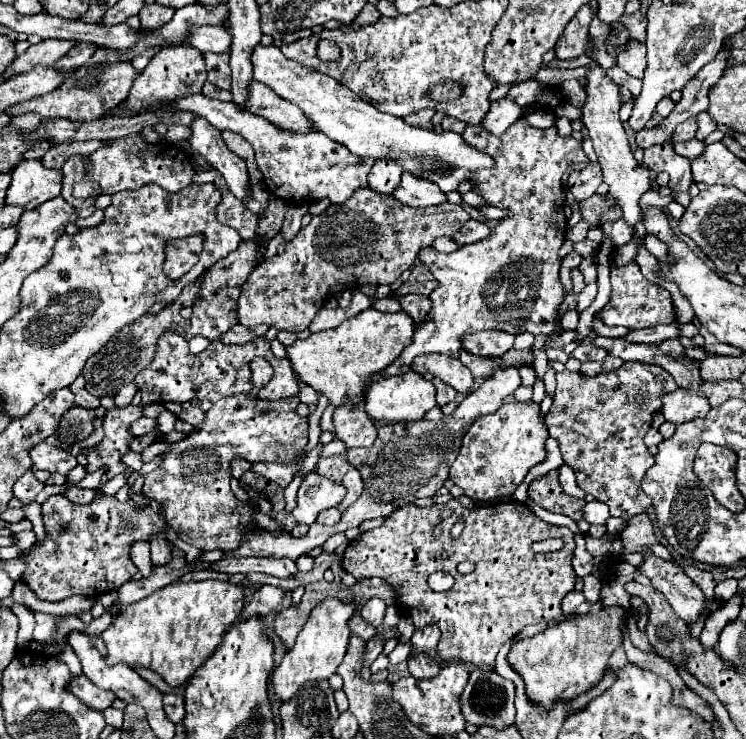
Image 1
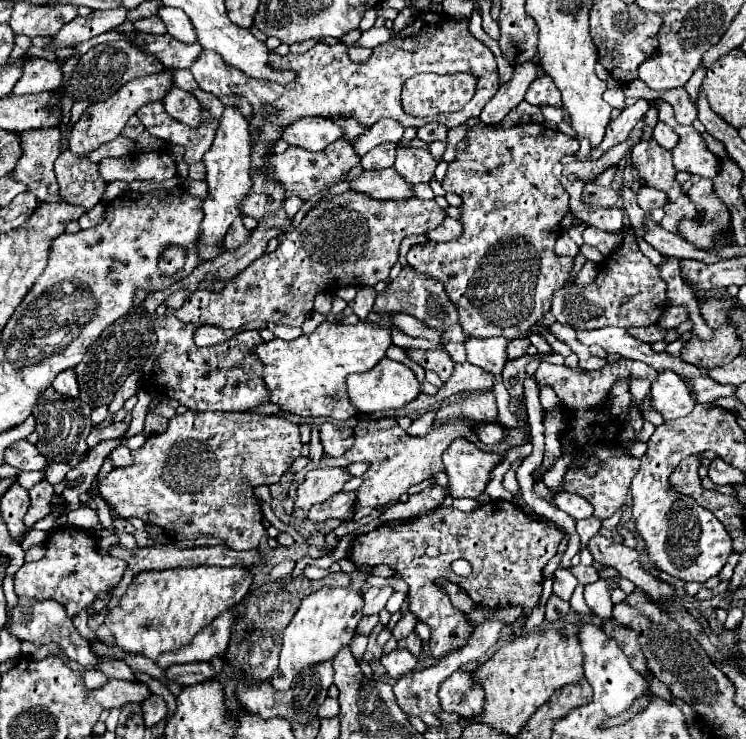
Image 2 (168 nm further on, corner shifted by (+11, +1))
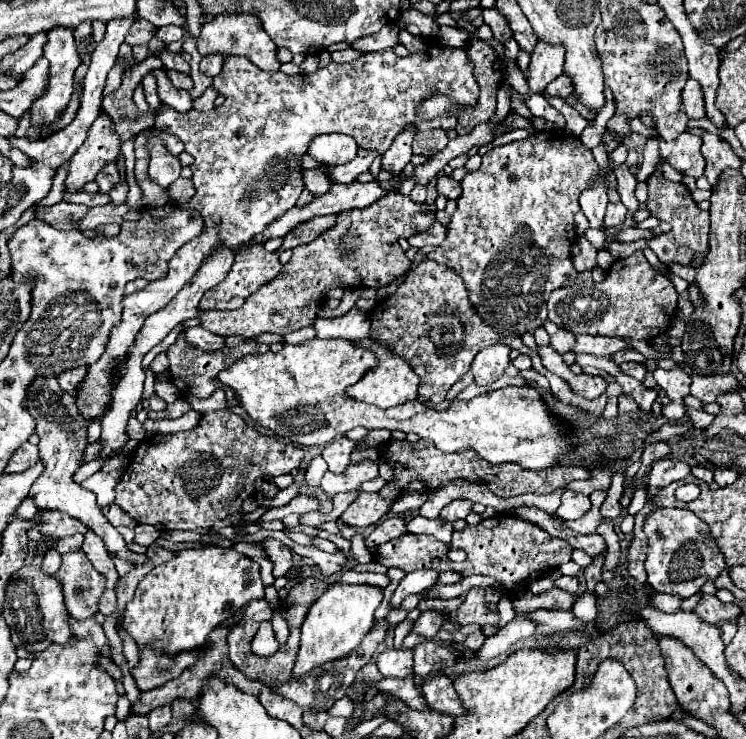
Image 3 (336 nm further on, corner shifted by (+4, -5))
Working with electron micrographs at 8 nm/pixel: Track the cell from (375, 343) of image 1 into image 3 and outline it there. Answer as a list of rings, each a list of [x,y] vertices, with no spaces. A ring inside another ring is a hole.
[[[313,338],[299,346],[285,344],[277,354],[243,356],[219,374],[219,382],[235,392],[241,408],[253,422],[291,440],[295,446],[327,444],[357,426],[389,432],[403,430],[431,440],[443,452],[475,450],[491,464],[513,462],[523,470],[537,472],[559,466],[575,446],[569,440],[567,424],[549,412],[541,390],[527,384],[505,386],[471,400],[455,400],[441,412],[423,406],[419,400],[387,410],[351,400],[345,388],[363,378],[363,374],[377,364],[375,360],[371,350],[357,348],[349,340]]]

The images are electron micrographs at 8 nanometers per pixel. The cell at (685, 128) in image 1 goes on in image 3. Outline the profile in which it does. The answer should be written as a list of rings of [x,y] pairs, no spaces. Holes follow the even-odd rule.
[[[693,78],[687,80],[687,86],[683,90],[683,108],[689,114],[689,118],[705,118],[705,106],[703,106],[703,92],[699,82]]]

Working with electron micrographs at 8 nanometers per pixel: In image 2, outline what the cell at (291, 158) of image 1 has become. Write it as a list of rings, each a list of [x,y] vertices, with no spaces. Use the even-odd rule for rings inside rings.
[[[340,138],[332,144],[328,144],[328,148],[324,148],[324,152],[310,152],[310,150],[304,150],[298,146],[290,146],[282,154],[270,152],[264,156],[264,164],[258,168],[258,172],[264,178],[270,178],[270,180],[282,184],[284,186],[284,198],[298,196],[302,200],[310,200],[312,196],[316,196],[324,188],[340,182],[356,164],[360,164],[360,156],[352,148],[352,144],[348,144],[346,140]]]

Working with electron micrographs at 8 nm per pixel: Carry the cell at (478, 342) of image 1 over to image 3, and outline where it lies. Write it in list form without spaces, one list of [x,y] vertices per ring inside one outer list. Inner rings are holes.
[[[503,344],[483,348],[475,356],[475,360],[471,364],[471,372],[475,376],[475,384],[489,386],[497,378],[501,378],[505,368],[509,366],[509,352],[511,352],[511,348],[503,346]]]

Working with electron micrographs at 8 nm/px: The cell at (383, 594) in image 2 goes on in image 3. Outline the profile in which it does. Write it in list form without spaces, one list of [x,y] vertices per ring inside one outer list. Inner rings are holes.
[[[417,570],[417,572],[407,574],[399,582],[399,586],[391,598],[391,604],[397,608],[407,594],[419,594],[419,592],[431,588],[437,582],[437,576],[439,576],[439,570]]]

